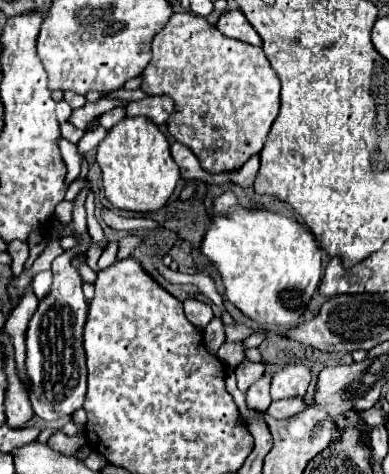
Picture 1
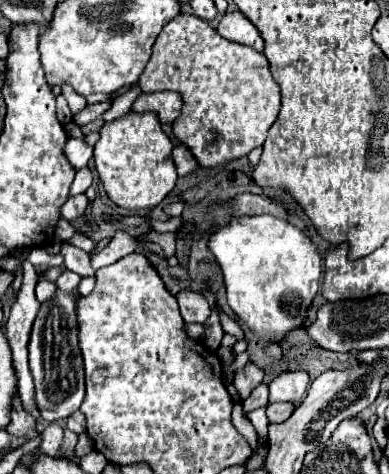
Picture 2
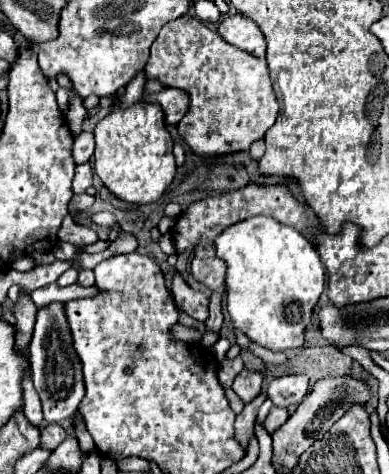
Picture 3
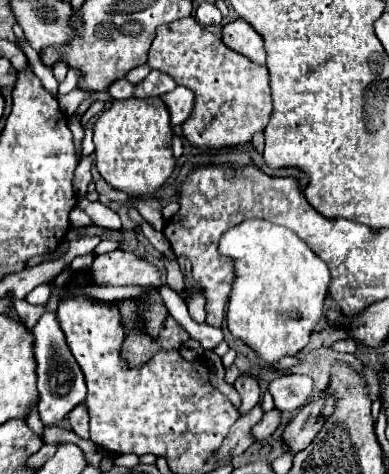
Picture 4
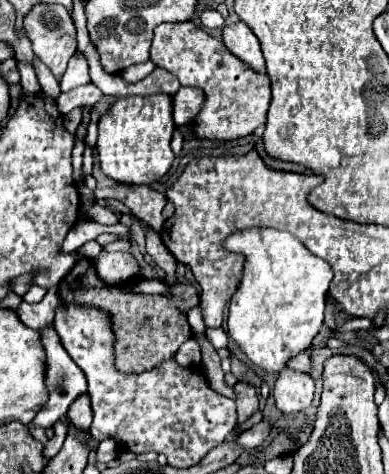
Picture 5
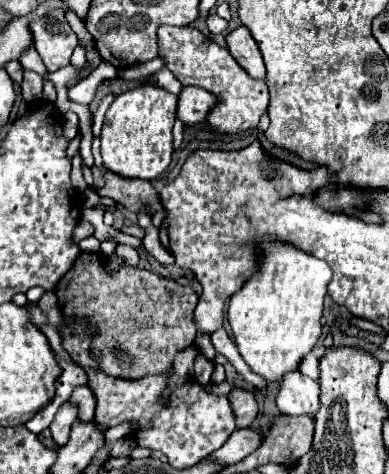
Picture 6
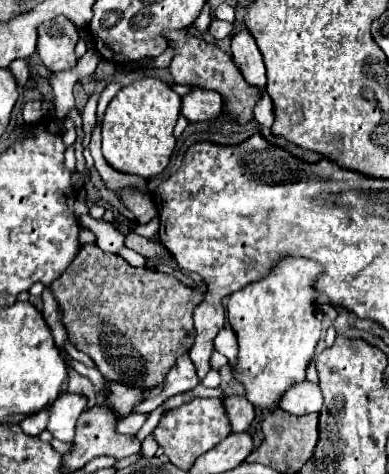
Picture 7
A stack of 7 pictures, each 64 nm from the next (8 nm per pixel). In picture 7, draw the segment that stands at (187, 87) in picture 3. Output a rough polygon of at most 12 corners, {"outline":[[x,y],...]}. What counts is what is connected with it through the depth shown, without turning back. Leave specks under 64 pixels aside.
{"outline":[[188,30],[164,32],[176,46],[174,82],[216,90],[240,122],[254,118],[260,90],[232,58]]}

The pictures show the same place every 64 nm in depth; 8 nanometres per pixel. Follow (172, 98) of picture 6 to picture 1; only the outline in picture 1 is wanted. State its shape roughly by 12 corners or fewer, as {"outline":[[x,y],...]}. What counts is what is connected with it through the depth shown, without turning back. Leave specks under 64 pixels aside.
{"outline":[[144,116],[124,118],[96,148],[114,208],[156,212],[180,170]]}

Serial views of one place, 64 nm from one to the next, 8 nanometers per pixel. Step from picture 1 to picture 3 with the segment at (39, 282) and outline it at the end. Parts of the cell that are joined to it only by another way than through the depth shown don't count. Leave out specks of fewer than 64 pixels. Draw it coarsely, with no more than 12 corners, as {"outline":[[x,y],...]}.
{"outline":[[58,284],[36,288],[30,298],[36,308],[50,302],[98,296],[96,286],[60,288]]}

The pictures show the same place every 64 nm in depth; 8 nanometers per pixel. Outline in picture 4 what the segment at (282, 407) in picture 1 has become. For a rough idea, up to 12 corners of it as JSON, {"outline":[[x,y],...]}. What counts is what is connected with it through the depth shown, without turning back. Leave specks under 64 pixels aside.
{"outline":[[276,408],[252,428],[256,442],[266,438],[278,428],[280,412]]}

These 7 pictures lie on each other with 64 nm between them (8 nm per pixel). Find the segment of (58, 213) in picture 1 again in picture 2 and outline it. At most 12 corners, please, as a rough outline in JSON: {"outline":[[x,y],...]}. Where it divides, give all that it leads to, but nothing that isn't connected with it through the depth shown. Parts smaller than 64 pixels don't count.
{"outline":[[85,194],[71,196],[62,206],[62,218],[73,221],[89,203]]}

